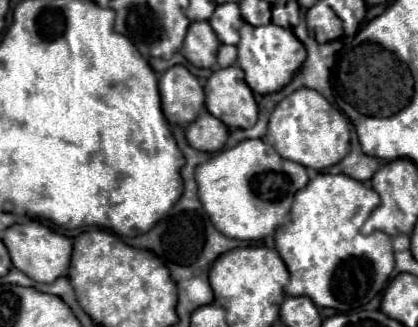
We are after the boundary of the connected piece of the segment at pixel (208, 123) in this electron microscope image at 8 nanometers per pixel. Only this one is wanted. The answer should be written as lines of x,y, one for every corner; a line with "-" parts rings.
203,113
199,115
189,127
187,127
187,141
193,149
199,151
219,151
223,149
225,141
227,141
229,129
217,119
211,117
211,113

